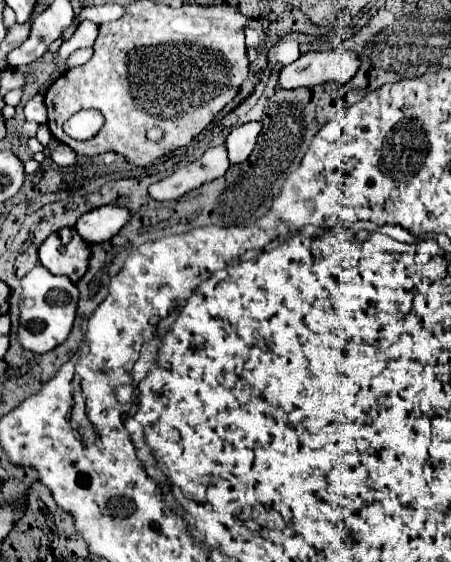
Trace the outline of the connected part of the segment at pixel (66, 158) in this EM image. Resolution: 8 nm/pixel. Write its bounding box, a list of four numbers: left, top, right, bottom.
[51,143,77,165]

